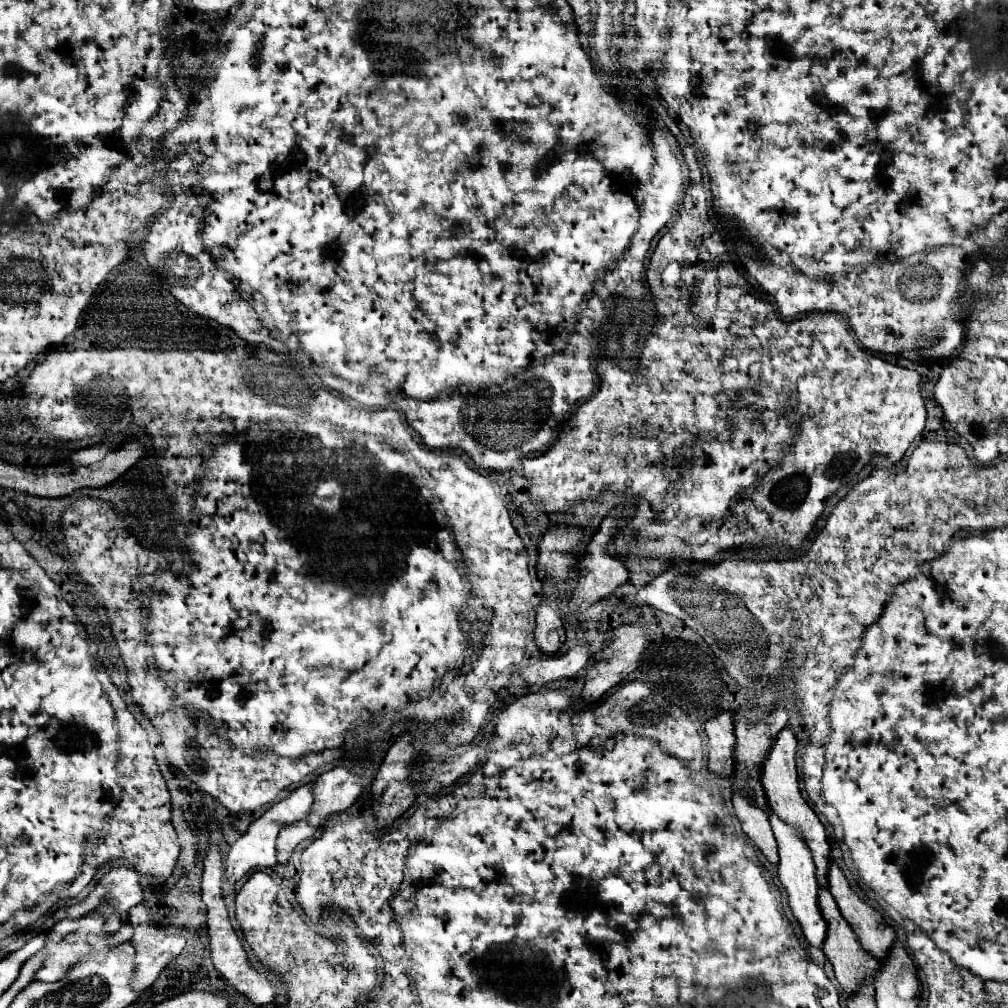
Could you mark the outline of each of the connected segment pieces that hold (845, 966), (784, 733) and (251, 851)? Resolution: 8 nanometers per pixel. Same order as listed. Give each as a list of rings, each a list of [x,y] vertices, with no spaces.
[[[819,887],[819,909],[821,909],[823,919],[827,921],[827,937],[823,943],[823,953],[827,955],[829,963],[833,965],[835,977],[837,977],[839,985],[845,989],[845,993],[853,993],[853,991],[857,991],[857,985],[861,985],[861,979],[865,979],[865,977],[873,979],[873,973],[877,971],[877,959],[861,947],[853,927],[843,919],[835,897],[825,887]]]
[[[791,727],[781,729],[781,733],[777,733],[775,743],[771,745],[771,749],[765,755],[765,761],[761,763],[759,781],[761,781],[761,787],[765,791],[769,807],[783,821],[789,821],[791,825],[797,825],[797,829],[803,829],[805,839],[809,841],[809,849],[813,853],[815,867],[817,867],[817,881],[819,881],[819,885],[827,885],[825,871],[827,871],[827,865],[829,865],[829,843],[827,843],[825,829],[823,829],[821,821],[817,819],[813,809],[807,805],[807,801],[799,793],[799,777],[797,777],[797,769],[795,769],[795,749],[797,749],[797,739],[795,739]]]
[[[307,783],[307,785],[301,785],[297,787],[295,791],[289,793],[289,797],[285,797],[283,801],[275,803],[271,809],[267,809],[259,819],[255,819],[247,833],[243,833],[233,845],[231,845],[231,851],[227,855],[227,867],[225,867],[225,877],[229,881],[239,881],[245,873],[249,873],[251,869],[255,869],[257,865],[277,865],[277,847],[275,847],[275,841],[277,841],[277,835],[281,831],[281,827],[285,827],[287,823],[293,823],[293,821],[301,821],[301,819],[307,819],[309,813],[311,813],[311,805],[313,805],[313,783]]]

